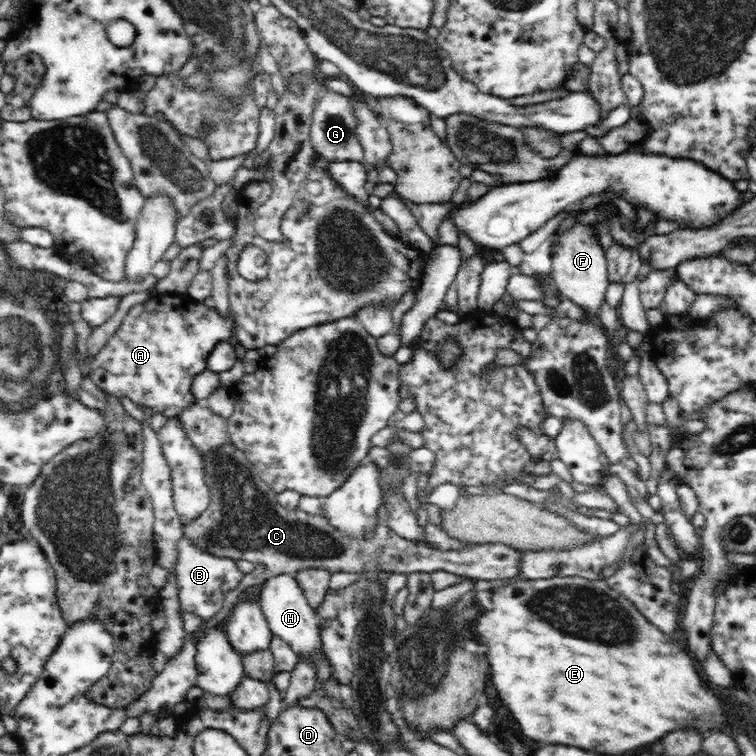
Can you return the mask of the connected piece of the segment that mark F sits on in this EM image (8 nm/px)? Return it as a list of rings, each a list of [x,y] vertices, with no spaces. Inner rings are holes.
[[[572,225],[557,237],[556,248],[551,254],[552,277],[560,296],[582,307],[588,316],[598,314],[598,309],[605,301],[607,286],[611,283],[605,252],[599,238],[587,225]]]

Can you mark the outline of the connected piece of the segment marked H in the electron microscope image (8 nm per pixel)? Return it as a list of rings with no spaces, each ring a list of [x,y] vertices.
[[[288,574],[275,575],[274,578],[266,580],[261,586],[259,598],[261,598],[259,600],[261,609],[273,635],[280,638],[284,644],[288,644],[288,647],[299,659],[310,663],[310,667],[316,671],[317,684],[323,685],[330,679],[336,679],[333,676],[333,668],[327,661],[326,652],[324,652],[324,643],[322,643],[316,611],[306,601],[305,591],[298,585],[297,580]]]

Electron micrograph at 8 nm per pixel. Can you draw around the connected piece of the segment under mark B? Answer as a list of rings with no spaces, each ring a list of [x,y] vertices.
[[[183,536],[177,541],[176,565],[172,568],[175,584],[183,612],[197,614],[204,621],[212,618],[222,608],[224,595],[234,590],[245,576],[231,558],[217,557],[194,545],[192,540]]]

